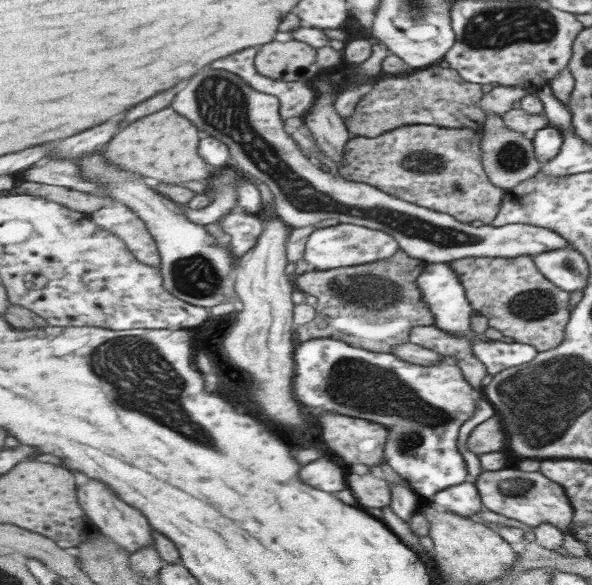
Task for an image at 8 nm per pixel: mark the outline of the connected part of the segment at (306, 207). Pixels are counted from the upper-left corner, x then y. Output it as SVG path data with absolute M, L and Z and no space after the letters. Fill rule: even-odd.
M206 68L198 76L194 76L186 90L180 90L171 104L182 116L194 122L200 130L219 138L229 146L232 162L258 182L265 183L274 194L273 207L280 219L293 228L304 228L320 224L322 220L337 218L341 224L365 226L378 232L393 235L412 258L429 263L449 263L468 257L516 258L524 255L539 255L558 249L572 247L572 244L557 232L549 228L529 224L509 224L497 227L492 224L481 227L462 223L455 216L437 212L420 206L418 203L401 200L382 192L374 186L353 181L340 175L334 176L329 171L324 172L306 155L302 154L302 146L294 142L294 138L284 132L284 119L280 116L281 102L273 94L263 93L247 83L239 74L229 70L212 70Z

